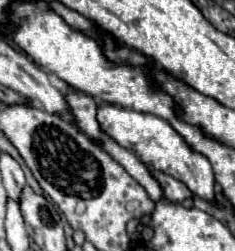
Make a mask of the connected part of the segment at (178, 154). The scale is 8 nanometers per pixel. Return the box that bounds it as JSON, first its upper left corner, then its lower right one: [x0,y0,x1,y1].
[97,106,217,206]

